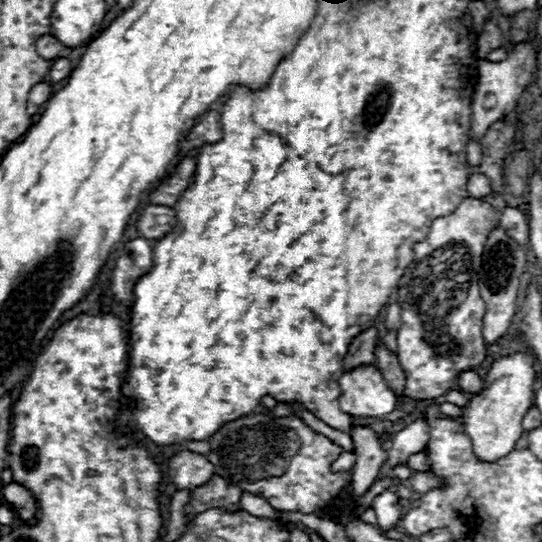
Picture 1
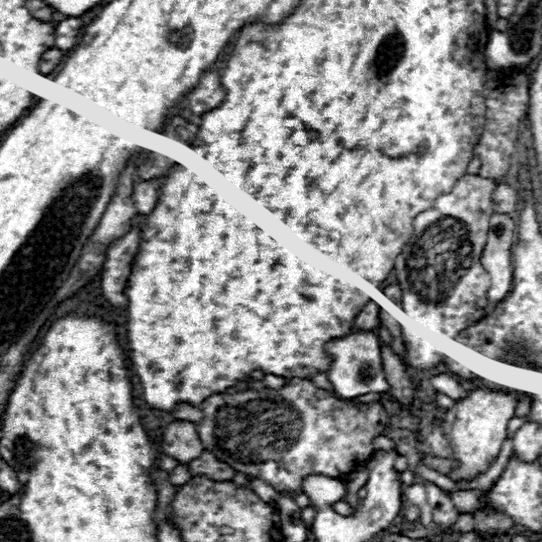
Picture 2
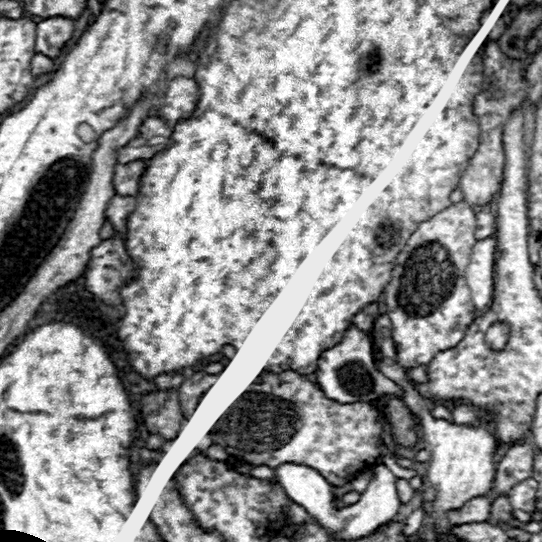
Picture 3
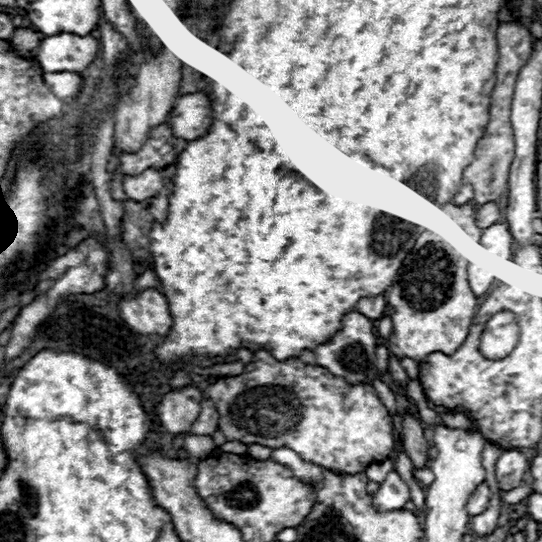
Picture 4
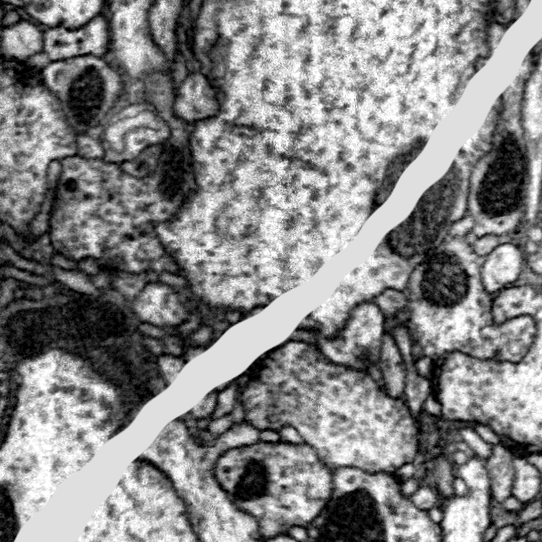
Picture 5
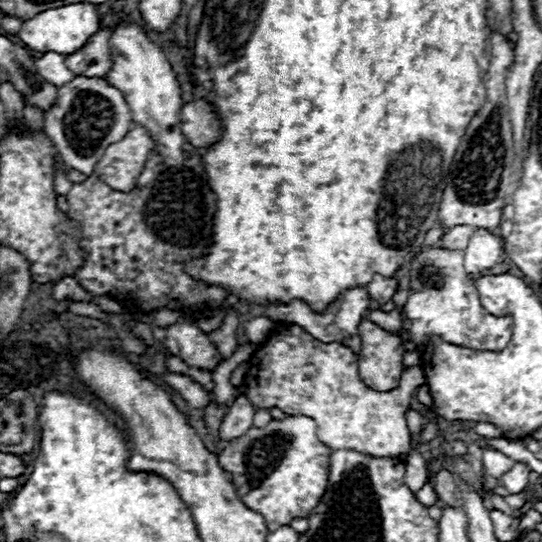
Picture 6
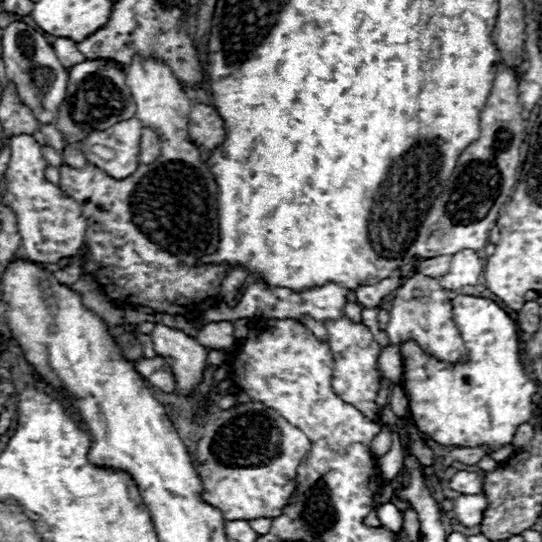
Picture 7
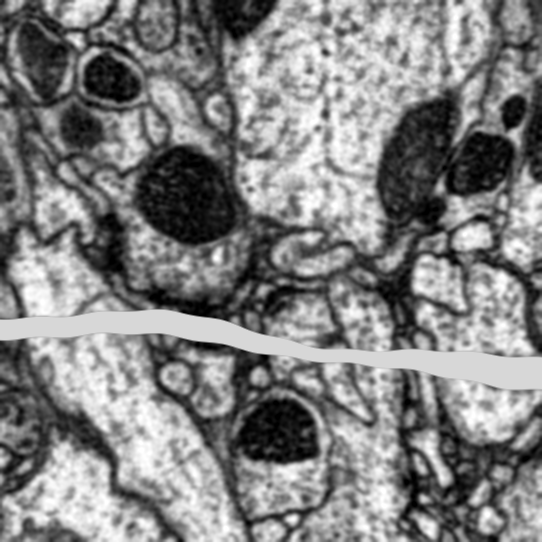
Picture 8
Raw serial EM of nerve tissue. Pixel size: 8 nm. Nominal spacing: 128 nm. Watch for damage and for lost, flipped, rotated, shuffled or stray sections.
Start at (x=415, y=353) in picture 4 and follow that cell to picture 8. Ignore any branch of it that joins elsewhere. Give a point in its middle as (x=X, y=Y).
(x=439, y=279)

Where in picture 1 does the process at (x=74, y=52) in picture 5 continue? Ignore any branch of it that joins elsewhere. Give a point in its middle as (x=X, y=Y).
(x=60, y=70)

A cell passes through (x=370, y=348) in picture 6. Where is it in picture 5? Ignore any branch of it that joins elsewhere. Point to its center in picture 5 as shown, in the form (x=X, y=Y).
(x=392, y=368)

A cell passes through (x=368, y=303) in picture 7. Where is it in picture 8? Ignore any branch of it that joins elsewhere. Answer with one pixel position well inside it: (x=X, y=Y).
(x=493, y=154)

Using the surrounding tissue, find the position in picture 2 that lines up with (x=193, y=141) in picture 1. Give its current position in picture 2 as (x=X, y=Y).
(x=196, y=108)

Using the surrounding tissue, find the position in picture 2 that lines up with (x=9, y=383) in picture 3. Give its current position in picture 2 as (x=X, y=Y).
(x=26, y=400)

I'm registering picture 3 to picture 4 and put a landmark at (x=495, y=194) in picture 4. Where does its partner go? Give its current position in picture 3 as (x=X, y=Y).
(x=485, y=211)

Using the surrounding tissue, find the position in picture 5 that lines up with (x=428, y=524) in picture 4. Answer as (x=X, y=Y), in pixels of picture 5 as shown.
(x=448, y=528)

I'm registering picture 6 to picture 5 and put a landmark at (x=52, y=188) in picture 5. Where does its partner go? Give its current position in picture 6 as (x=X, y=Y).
(x=61, y=217)

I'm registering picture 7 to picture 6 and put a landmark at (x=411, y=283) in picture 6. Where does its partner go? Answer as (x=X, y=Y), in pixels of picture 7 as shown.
(x=394, y=298)

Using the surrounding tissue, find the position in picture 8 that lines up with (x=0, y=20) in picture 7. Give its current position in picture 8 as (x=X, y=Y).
(x=1, y=7)

